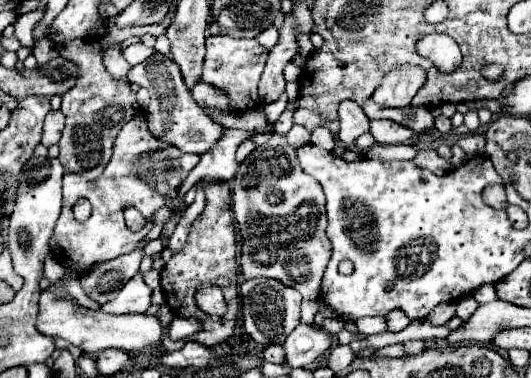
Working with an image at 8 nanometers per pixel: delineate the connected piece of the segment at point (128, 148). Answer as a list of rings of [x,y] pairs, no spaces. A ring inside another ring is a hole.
[[[139,112],[131,122],[121,128],[119,136],[115,138],[111,162],[107,164],[101,176],[97,176],[91,184],[75,184],[73,172],[65,172],[63,210],[51,234],[51,252],[57,262],[69,270],[85,272],[93,264],[133,252],[137,242],[143,240],[151,230],[153,214],[175,198],[181,182],[193,170],[197,160],[197,154],[183,154],[181,150],[175,150],[173,146],[163,144],[161,140],[151,136],[147,120]],[[79,198],[87,198],[93,206],[91,218],[85,222],[77,222],[73,216],[73,204]],[[125,206],[135,206],[147,218],[147,226],[141,232],[131,232],[123,224]]]

